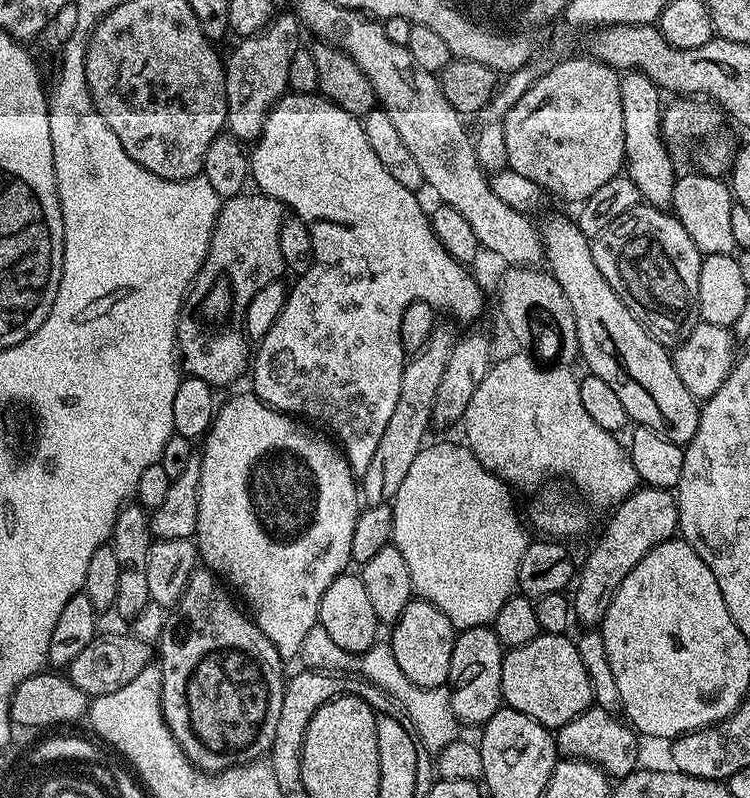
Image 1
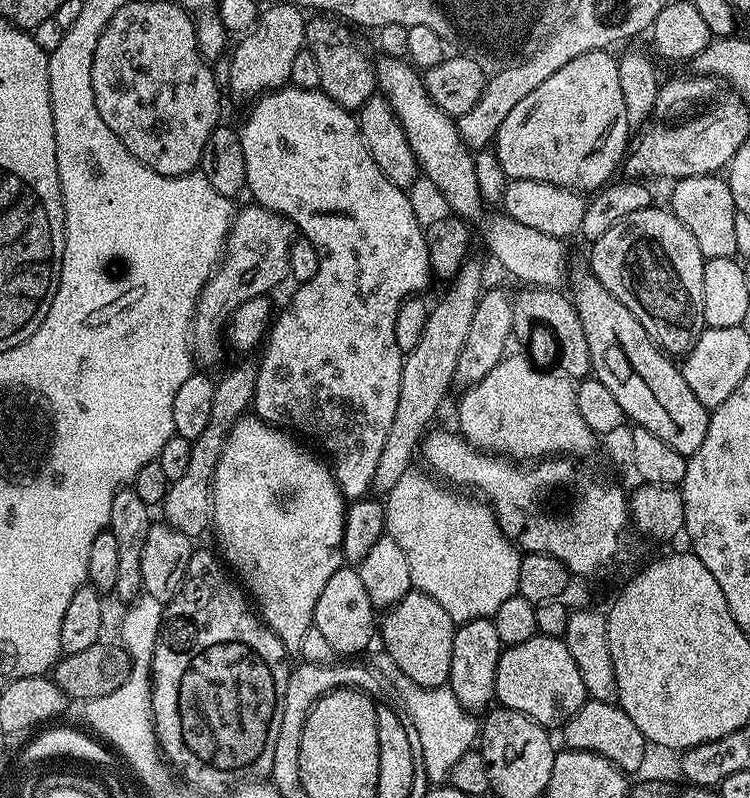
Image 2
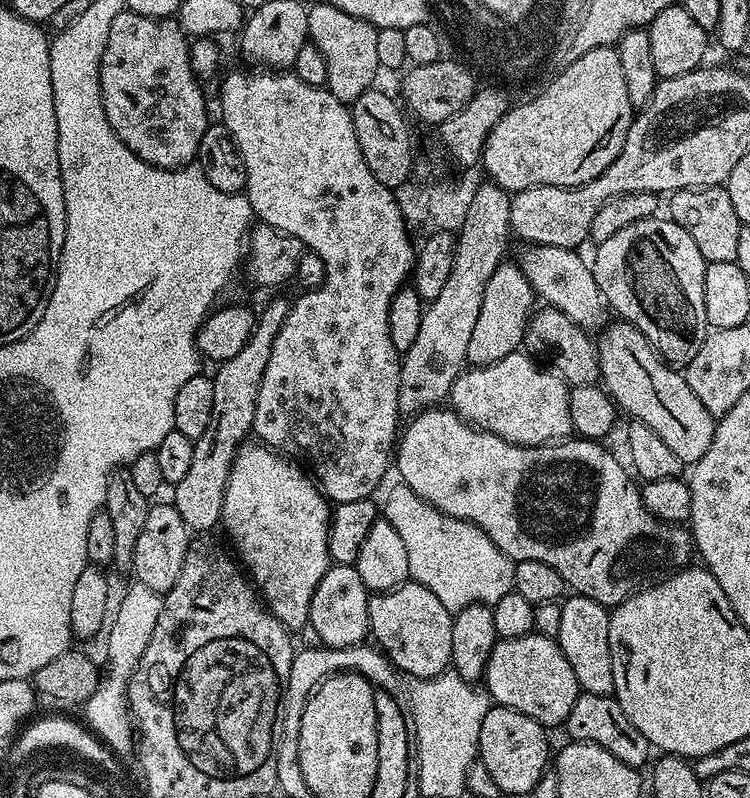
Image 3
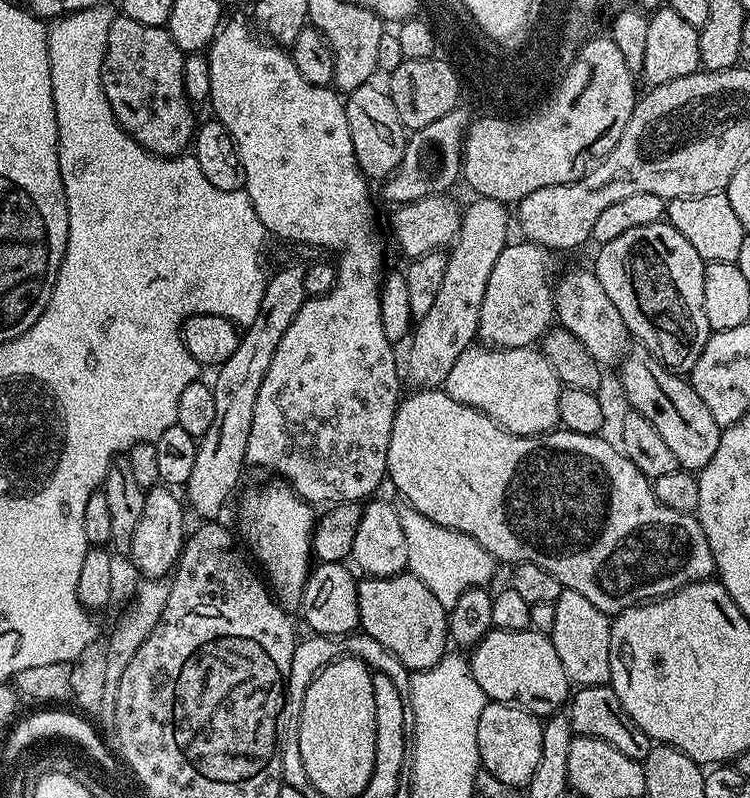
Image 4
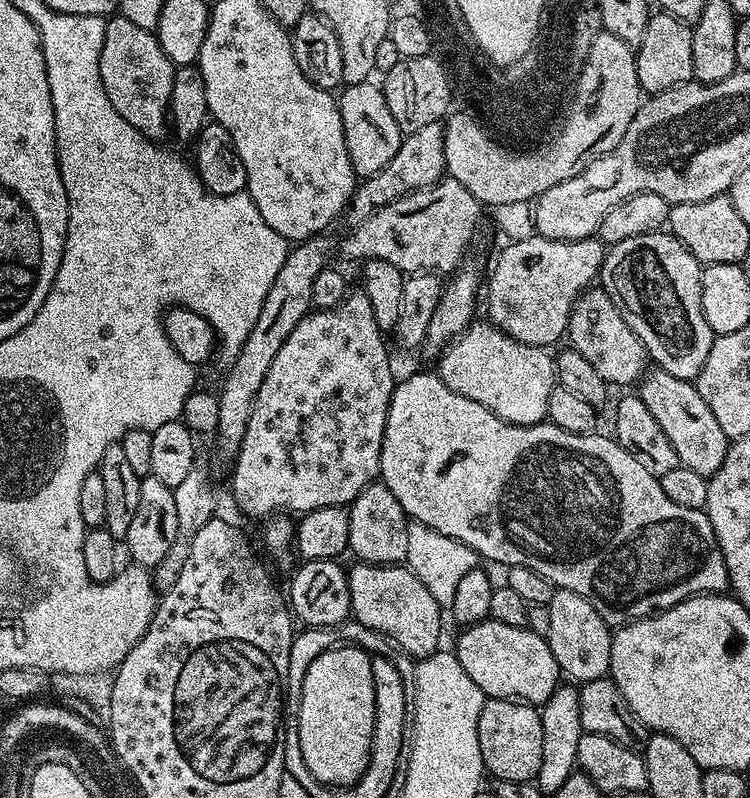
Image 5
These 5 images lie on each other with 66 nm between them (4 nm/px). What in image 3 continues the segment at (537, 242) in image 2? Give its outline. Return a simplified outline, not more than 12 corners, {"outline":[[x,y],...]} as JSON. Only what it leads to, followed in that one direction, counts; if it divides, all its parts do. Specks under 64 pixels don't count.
{"outline":[[524,246],[522,274],[545,305],[585,330],[610,309],[587,259]]}

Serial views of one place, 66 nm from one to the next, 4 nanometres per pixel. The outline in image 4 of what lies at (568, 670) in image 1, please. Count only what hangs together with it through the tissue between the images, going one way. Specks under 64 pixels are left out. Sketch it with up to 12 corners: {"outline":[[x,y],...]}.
{"outline":[[493,628],[470,652],[485,697],[555,716],[570,681],[551,635]]}

